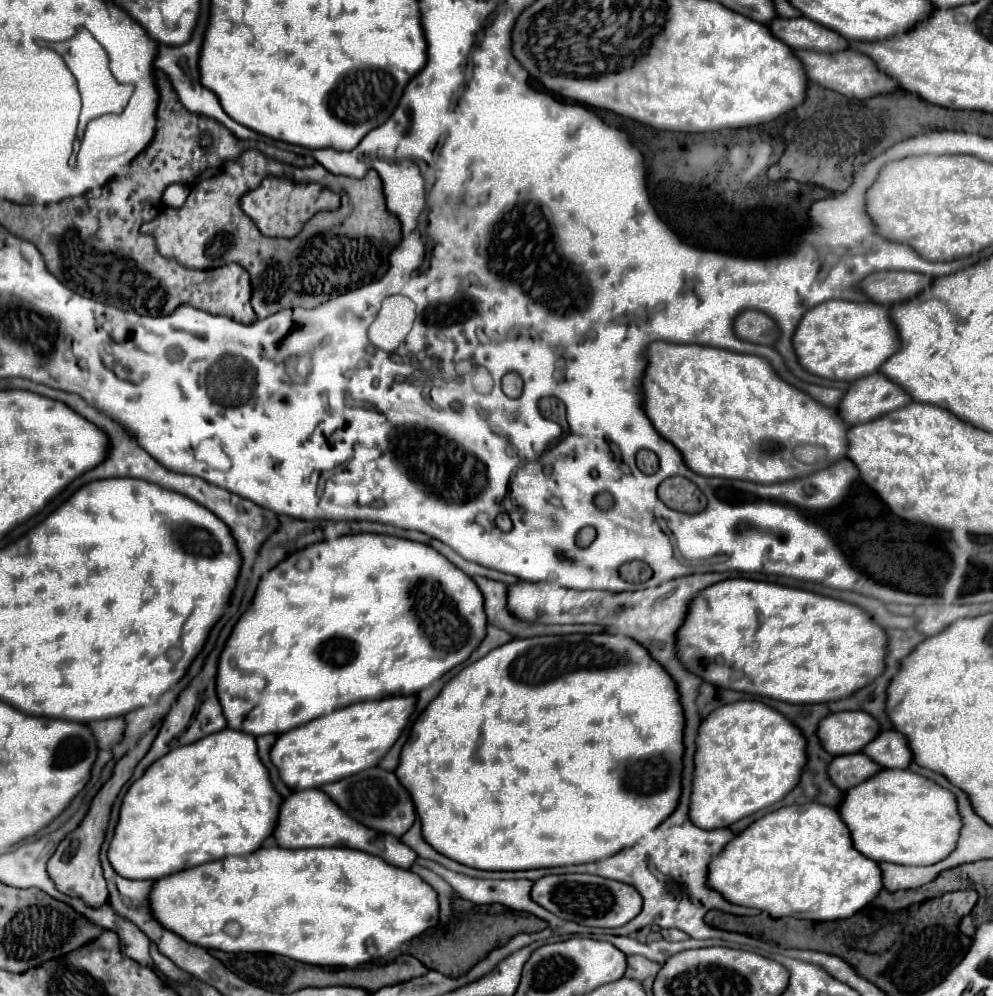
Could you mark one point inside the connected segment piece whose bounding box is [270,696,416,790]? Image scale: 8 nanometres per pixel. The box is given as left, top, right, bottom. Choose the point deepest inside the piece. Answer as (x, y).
(354, 738)

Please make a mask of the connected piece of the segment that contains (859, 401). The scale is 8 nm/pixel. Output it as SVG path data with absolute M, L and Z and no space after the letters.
M876 372L852 382L838 404L838 414L848 426L852 426L874 420L910 402L910 396L904 394L900 386Z

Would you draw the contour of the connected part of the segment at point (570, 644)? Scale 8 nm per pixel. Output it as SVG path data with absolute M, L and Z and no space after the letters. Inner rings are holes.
M620 634L514 638L508 644L488 652L484 658L472 662L444 684L440 694L414 722L394 774L412 796L422 822L422 838L436 852L460 864L478 870L530 870L596 862L636 844L648 830L654 830L676 808L684 752L684 744L680 742L680 726L684 726L684 718L680 718L676 686L672 686L668 674L664 674L664 670L660 670L660 666L648 658L648 652L638 642L632 642L632 638Z

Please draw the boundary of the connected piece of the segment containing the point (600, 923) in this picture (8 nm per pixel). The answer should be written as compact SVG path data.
M550 874L534 882L532 900L548 912L592 928L618 928L636 918L642 910L642 896L630 884L592 874Z

